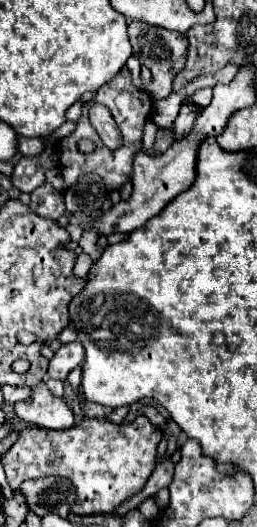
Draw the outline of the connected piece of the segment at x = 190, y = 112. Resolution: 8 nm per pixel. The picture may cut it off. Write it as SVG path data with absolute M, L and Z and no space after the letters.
M192 102L188 106L182 106L182 112L178 114L178 120L174 120L174 128L170 128L170 132L174 134L174 140L182 140L182 136L186 136L190 132L196 118L198 118L198 112L194 110Z

